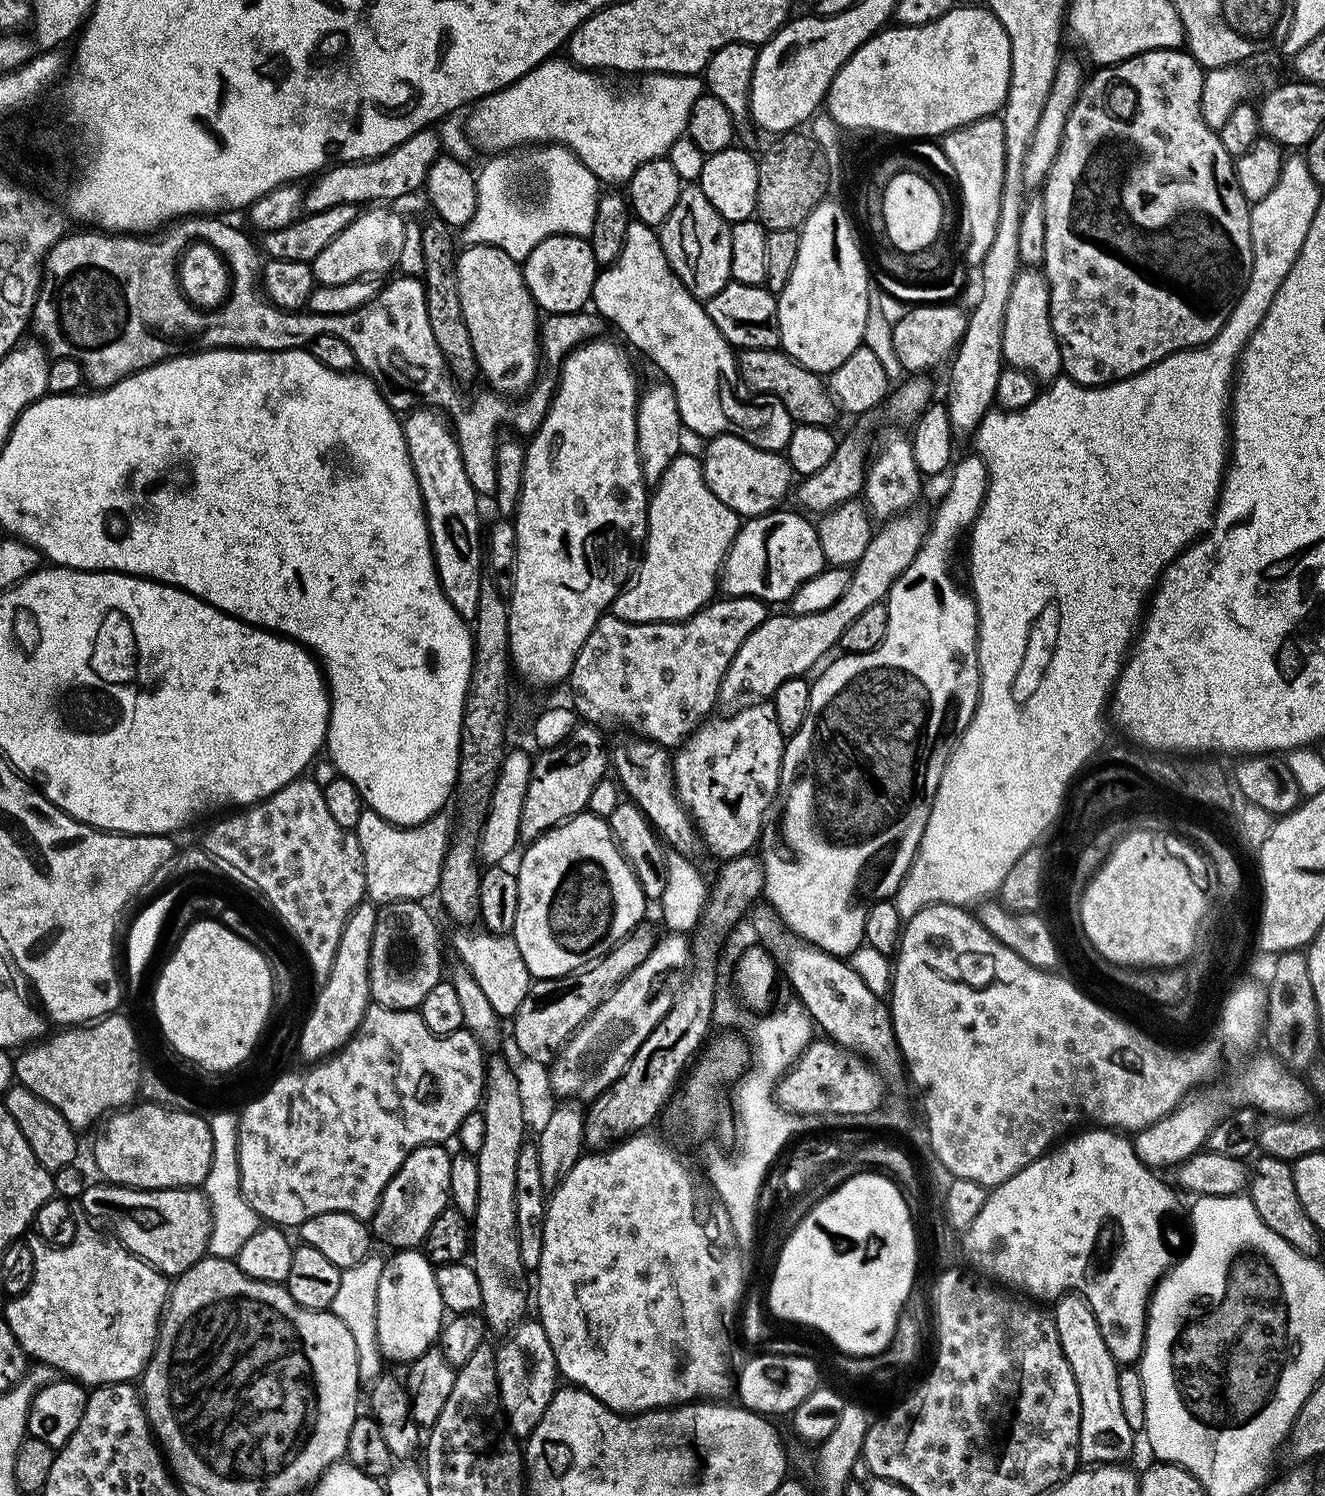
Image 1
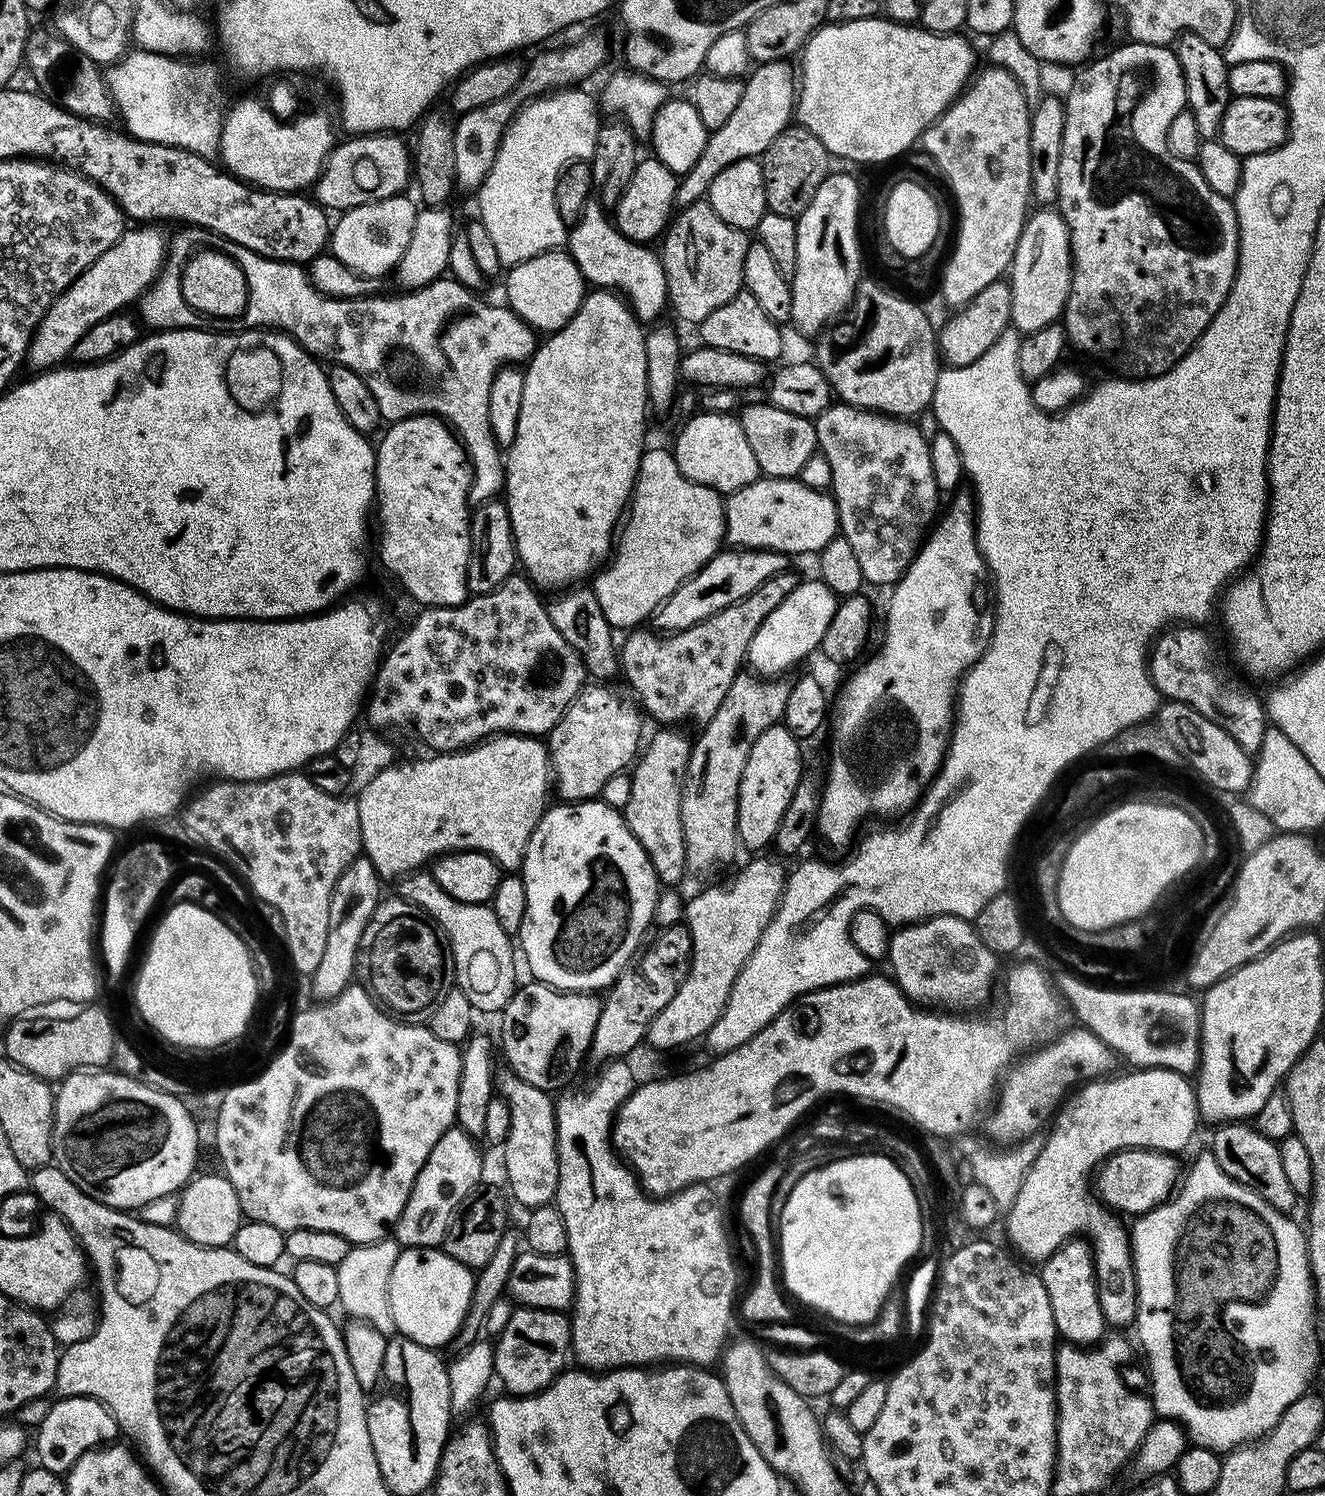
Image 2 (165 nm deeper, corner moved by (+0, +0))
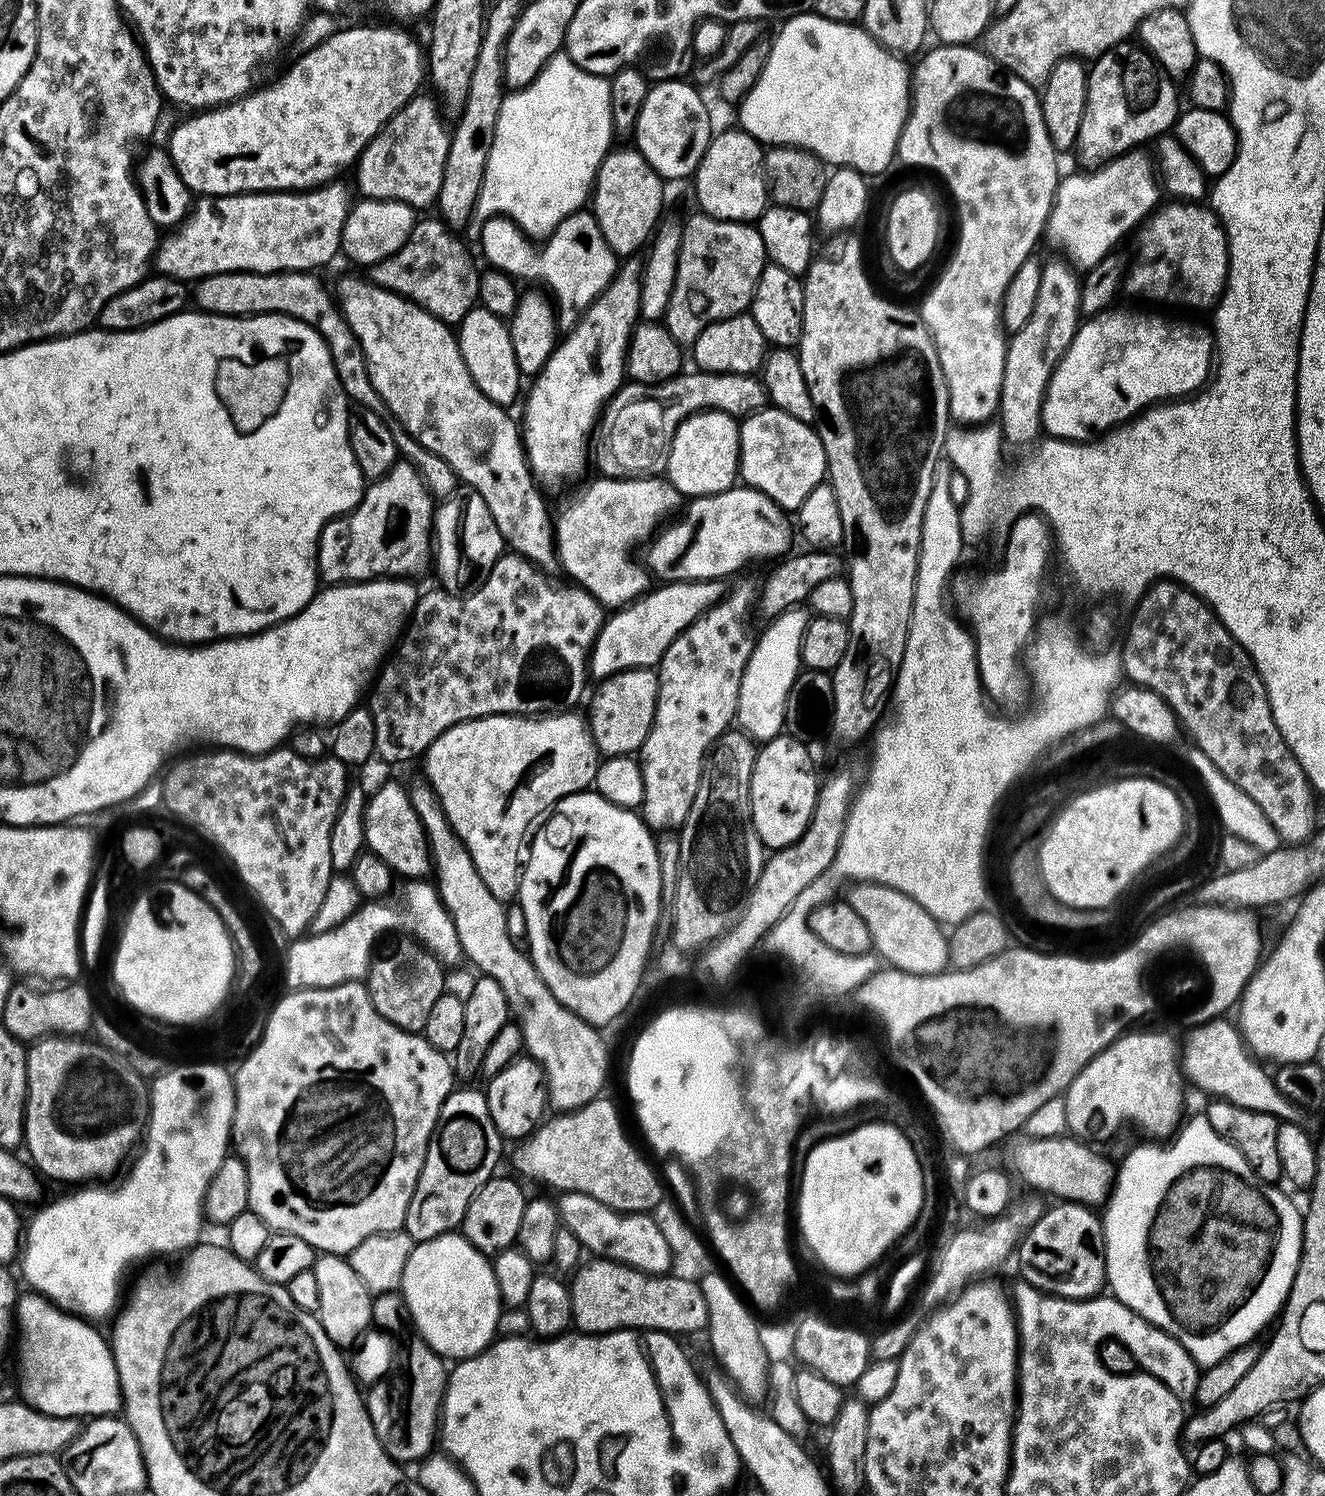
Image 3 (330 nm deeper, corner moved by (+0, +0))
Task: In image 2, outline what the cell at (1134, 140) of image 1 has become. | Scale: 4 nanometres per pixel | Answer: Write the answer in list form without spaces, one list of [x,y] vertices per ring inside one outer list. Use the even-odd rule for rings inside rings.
[[[1127,42],[1121,48],[1105,54],[1101,60],[1093,59],[1087,66],[1081,67],[1066,95],[1066,130],[1062,134],[1062,166],[1058,166],[1058,211],[1068,227],[1068,237],[1072,247],[1072,285],[1068,291],[1068,301],[1064,304],[1062,323],[1069,345],[1088,356],[1097,356],[1117,368],[1117,373],[1124,374],[1129,368],[1136,378],[1161,376],[1173,368],[1196,344],[1196,339],[1210,326],[1218,310],[1226,302],[1236,277],[1236,266],[1240,263],[1240,227],[1236,224],[1236,210],[1233,201],[1227,196],[1212,192],[1202,178],[1200,169],[1191,159],[1173,156],[1168,148],[1170,122],[1185,111],[1188,99],[1182,66],[1175,51],[1162,44],[1137,44]],[[1188,187],[1196,188],[1200,200],[1208,200],[1212,211],[1212,220],[1188,220],[1192,212],[1192,192]]]

